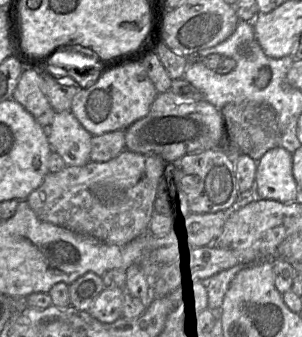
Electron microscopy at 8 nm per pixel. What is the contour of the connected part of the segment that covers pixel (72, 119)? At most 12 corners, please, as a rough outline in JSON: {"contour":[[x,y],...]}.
{"contour":[[71,111],[47,129],[66,166],[90,161],[92,135]]}

